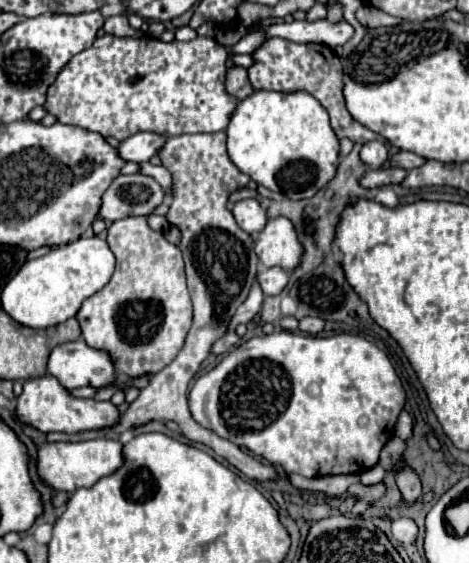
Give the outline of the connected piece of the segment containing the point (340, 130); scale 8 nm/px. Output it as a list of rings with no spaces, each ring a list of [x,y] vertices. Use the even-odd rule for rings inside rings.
[[[285,38],[265,40],[259,48],[253,50],[253,64],[247,68],[249,82],[255,90],[279,90],[279,92],[295,92],[305,90],[313,94],[321,106],[331,116],[331,128],[337,138],[349,138],[353,142],[369,142],[381,140],[379,134],[367,130],[359,122],[351,118],[343,102],[343,80],[341,80],[341,58],[325,44],[297,44]]]

